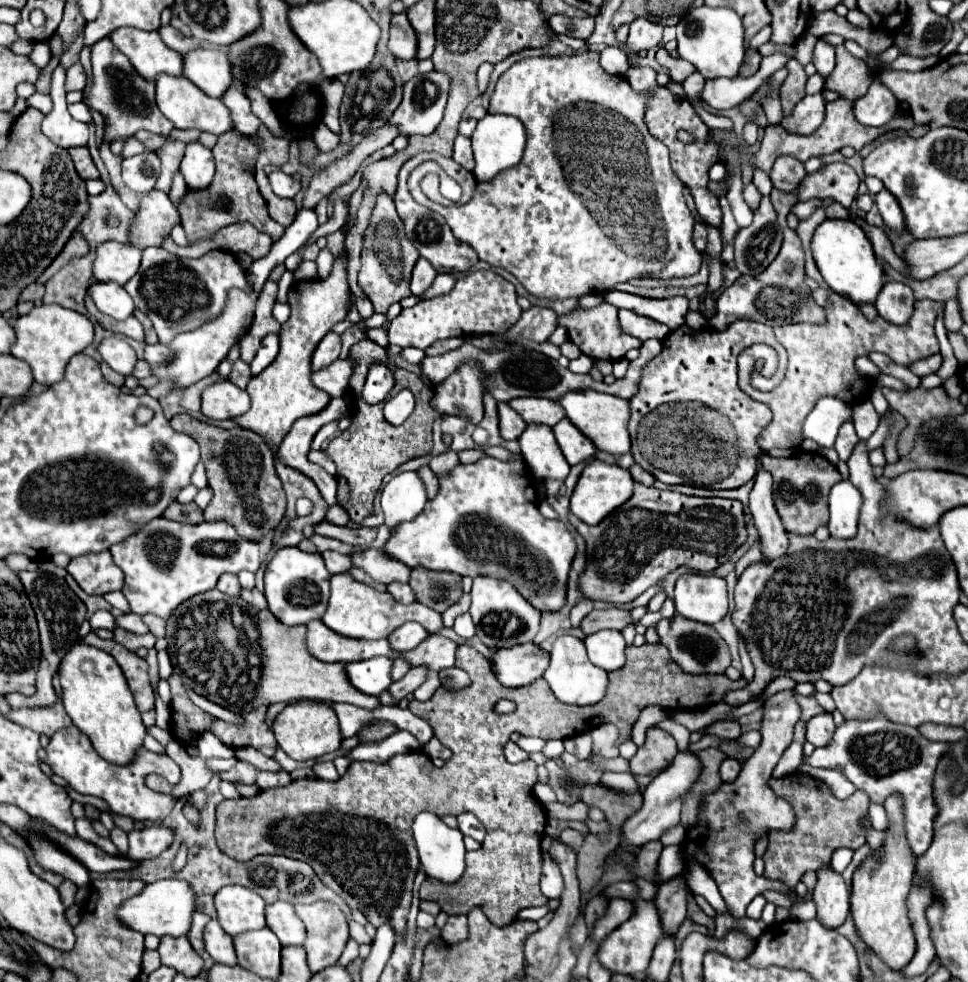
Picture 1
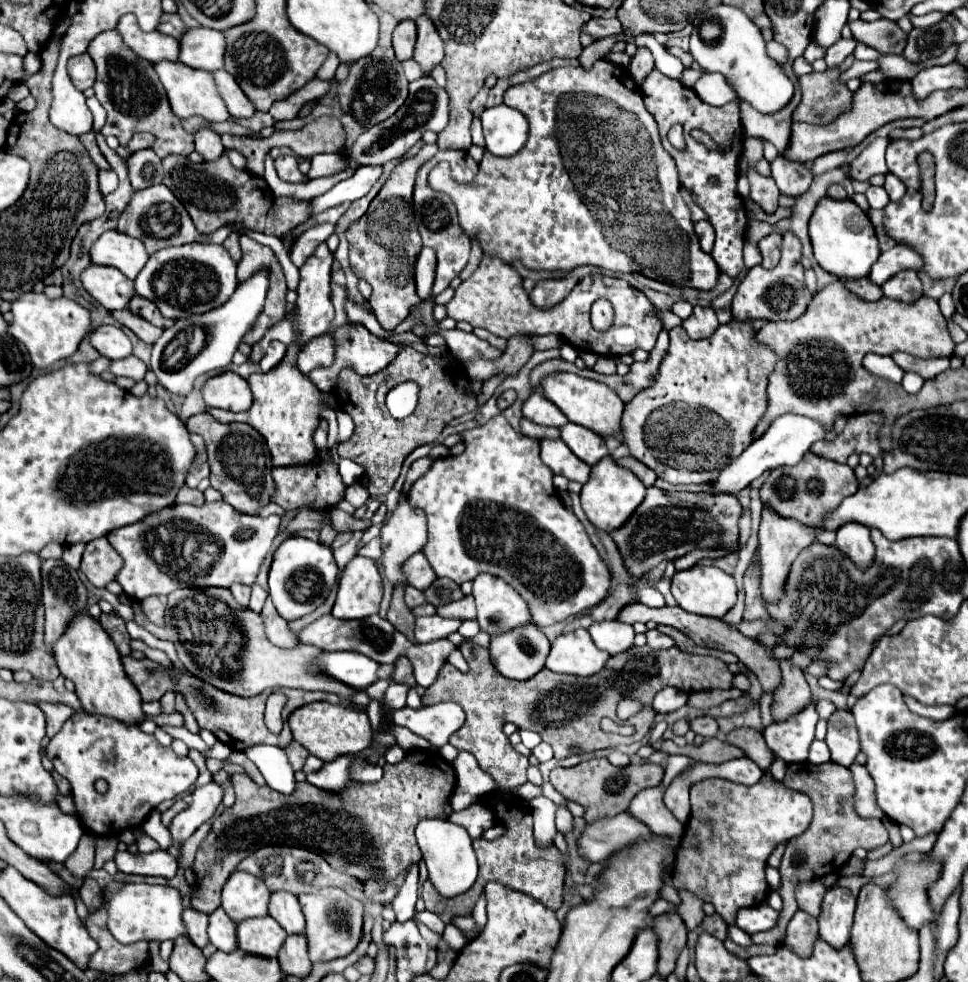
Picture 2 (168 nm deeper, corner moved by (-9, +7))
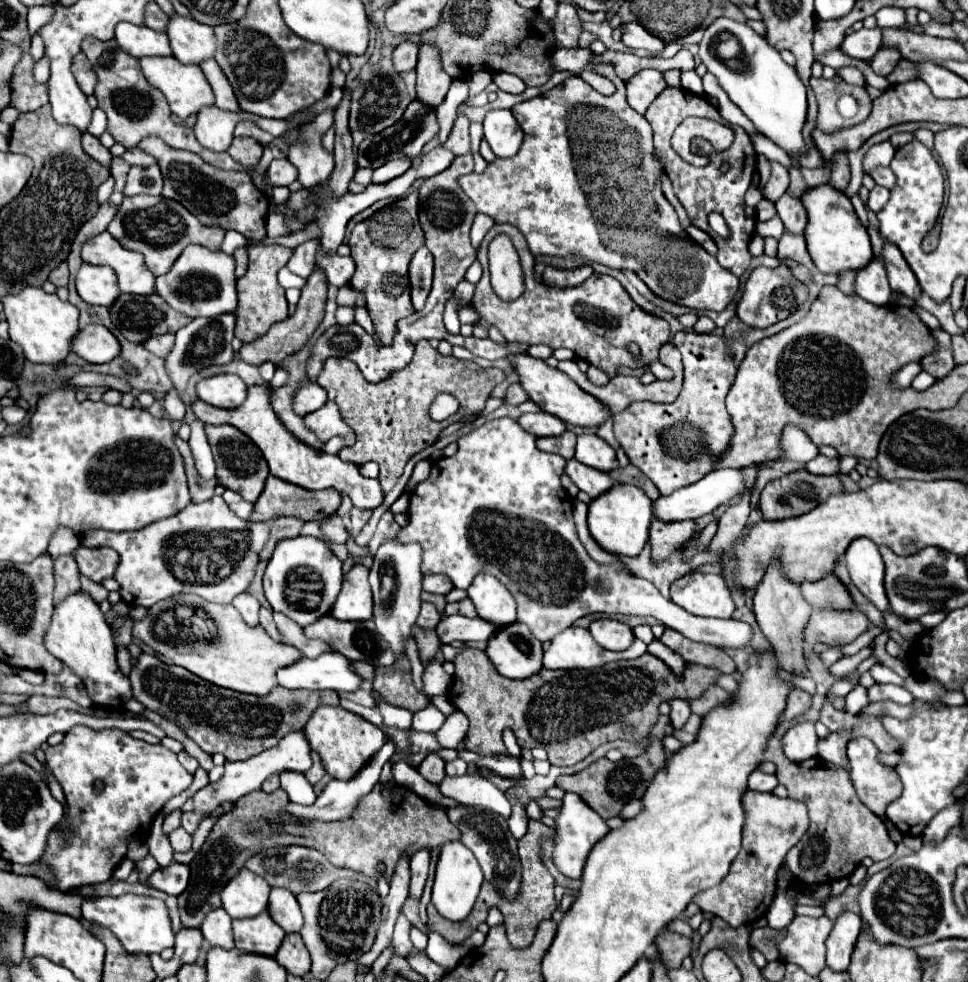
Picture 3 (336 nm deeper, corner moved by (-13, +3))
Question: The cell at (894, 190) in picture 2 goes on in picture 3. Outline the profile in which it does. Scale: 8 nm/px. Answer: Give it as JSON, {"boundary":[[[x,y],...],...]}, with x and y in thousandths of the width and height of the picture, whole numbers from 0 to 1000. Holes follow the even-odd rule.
{"boundary":[[[908,170],[908,172],[902,172],[902,174],[900,174],[900,180],[904,182],[904,186],[906,186],[906,188],[916,190],[916,192],[925,192],[927,182],[925,182],[925,176],[923,176],[918,170]]]}

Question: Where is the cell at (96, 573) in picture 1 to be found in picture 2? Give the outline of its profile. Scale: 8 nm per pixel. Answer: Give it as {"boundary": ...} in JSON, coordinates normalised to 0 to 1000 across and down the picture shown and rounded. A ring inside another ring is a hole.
{"boundary":[[[102,547],[90,553],[90,559],[84,569],[84,581],[98,598],[108,598],[113,592],[119,590],[125,573],[127,569],[115,557],[115,553],[108,547]]]}

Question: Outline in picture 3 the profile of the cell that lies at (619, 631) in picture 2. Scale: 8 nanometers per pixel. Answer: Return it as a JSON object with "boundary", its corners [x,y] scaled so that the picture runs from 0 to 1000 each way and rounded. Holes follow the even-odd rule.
{"boundary":[[[617,630],[608,636],[613,651],[629,663],[646,663],[656,653],[650,636],[635,630]]]}

